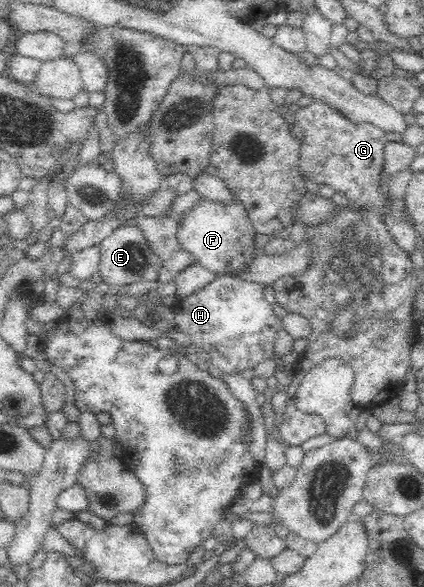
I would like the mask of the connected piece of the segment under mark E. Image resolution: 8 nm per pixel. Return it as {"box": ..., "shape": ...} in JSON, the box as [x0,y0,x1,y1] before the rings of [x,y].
{"box":[98,224,161,287],"shape":[[[120,224],[113,232],[101,241],[100,263],[98,273],[102,276],[102,282],[115,287],[122,287],[129,283],[139,281],[157,281],[161,268],[160,258],[150,249],[150,244],[144,238],[140,226],[136,224]]]}

